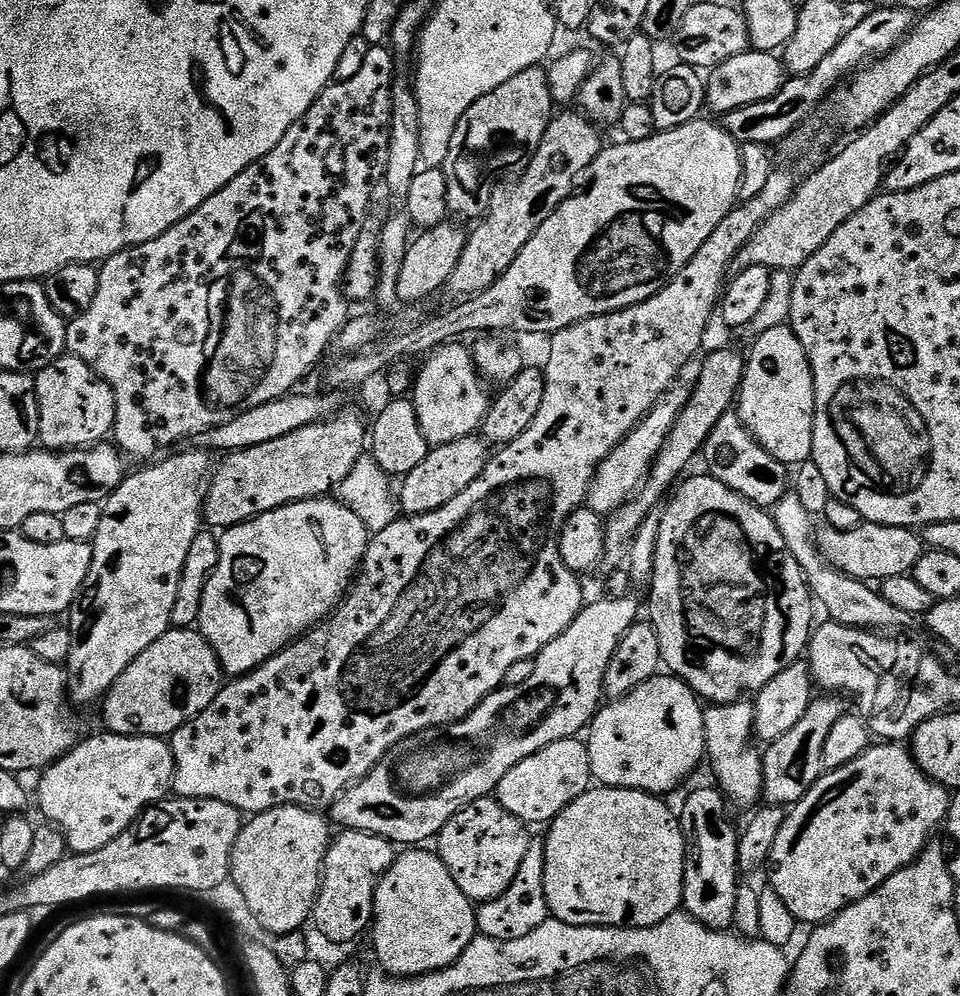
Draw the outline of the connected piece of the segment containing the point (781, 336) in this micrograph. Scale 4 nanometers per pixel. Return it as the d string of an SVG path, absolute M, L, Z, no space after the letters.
M788 324L774 326L774 330L766 330L751 342L752 353L747 353L744 377L738 389L740 420L778 462L789 466L809 463L814 442L816 395L806 350L802 350L802 342L798 342Z

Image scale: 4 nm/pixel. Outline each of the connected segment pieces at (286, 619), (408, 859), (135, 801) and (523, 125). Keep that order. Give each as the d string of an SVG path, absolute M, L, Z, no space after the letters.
M336 498L299 500L227 529L219 537L218 566L210 582L206 582L198 625L220 659L221 669L232 678L245 676L331 616L364 563L369 539L361 518Z
M420 846L401 851L376 887L372 911L374 923L370 928L370 937L372 936L372 948L376 951L377 962L390 976L411 978L448 968L478 934L473 901L462 894L462 890L458 890L458 882L454 882L450 870L446 870L439 855L435 851L424 851L428 850Z
M103 734L104 736L92 736L81 739L76 747L70 749L66 755L49 764L43 769L40 780L40 808L44 811L43 819L49 824L55 824L61 832L64 833L64 841L68 843L69 849L73 853L93 852L94 850L102 850L102 846L106 846L110 842L114 842L114 838L118 838L118 834L122 834L130 825L136 821L140 813L146 808L151 808L153 804L160 803L172 792L172 779L174 778L174 770L176 763L174 762L174 754L172 753L172 745L167 739L158 736L113 736L111 734Z
M544 66L522 70L522 74L514 74L510 82L502 82L498 90L490 90L486 98L478 98L478 102L474 102L474 106L470 106L466 114L462 114L454 130L454 138L450 142L450 154L446 165L449 213L453 217L461 216L456 217L461 221L472 220L471 222L479 221L480 217L485 216L490 206L490 198L496 189L509 178L519 178L530 166L534 154L538 154L538 146L542 146L542 138L553 115L554 101L550 94L548 69Z

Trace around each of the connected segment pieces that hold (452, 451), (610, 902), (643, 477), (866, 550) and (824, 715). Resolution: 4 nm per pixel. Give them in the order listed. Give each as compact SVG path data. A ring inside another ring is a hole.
M476 434L458 438L454 442L435 445L428 451L426 458L422 458L421 464L414 466L414 470L410 470L410 474L403 477L401 484L404 485L398 488L399 511L410 516L421 516L446 506L446 502L454 502L454 498L458 498L458 494L462 494L462 490L466 490L466 486L470 486L470 482L474 482L474 478L478 478L478 474L482 474L482 470L486 470L489 459L490 445L488 441Z
M603 786L589 787L583 792L562 814L552 819L547 825L548 836L544 841L544 881L546 882L546 902L548 911L553 917L567 924L573 924L579 928L649 928L666 918L670 914L681 911L684 898L684 835L680 829L680 821L675 811L664 805L661 797L653 796L650 792L639 792L633 788L606 788Z
M683 382L669 388L662 399L645 416L642 423L599 464L591 488L588 491L586 501L588 508L603 516L612 515L643 487L651 472L653 461L656 460L657 454L664 448L670 430L673 429L677 418L680 417L681 410L685 408L686 403L692 397L692 389L693 385L691 383L683 384Z
M862 522L854 530L817 527L814 539L826 563L855 580L865 582L883 582L895 576L909 575L918 558L922 558L926 551L924 537L919 531L867 522Z
M820 694L798 718L798 722L782 738L771 741L763 749L764 795L763 799L772 806L791 806L799 802L812 786L820 781L826 769L822 762L822 750L826 747L826 737L834 727L834 722L846 714L846 708L839 695Z

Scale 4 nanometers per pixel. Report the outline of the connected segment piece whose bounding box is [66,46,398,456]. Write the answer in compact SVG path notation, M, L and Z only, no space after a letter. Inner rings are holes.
M372 46L367 51L360 69L349 80L337 79L329 84L310 106L310 110L306 110L306 114L302 114L302 118L298 118L298 122L286 130L282 142L278 142L270 154L242 170L238 178L222 186L218 194L206 198L198 210L182 218L182 222L170 226L166 234L158 234L158 238L150 238L150 242L122 250L99 265L98 294L94 294L94 302L90 302L89 308L78 318L67 321L67 351L82 358L82 362L93 368L108 383L110 390L114 390L114 443L125 453L133 452L136 456L148 456L151 452L163 453L168 450L163 448L178 443L183 436L191 437L205 428L211 428L213 424L224 424L246 410L254 410L254 406L262 406L289 395L299 389L296 387L300 379L323 358L324 351L331 344L333 347L341 330L348 324L350 301L344 294L344 271L347 270L351 252L358 242L368 208L374 203L376 187L381 187L386 174L392 137L392 84L398 75L397 57L391 47Z

